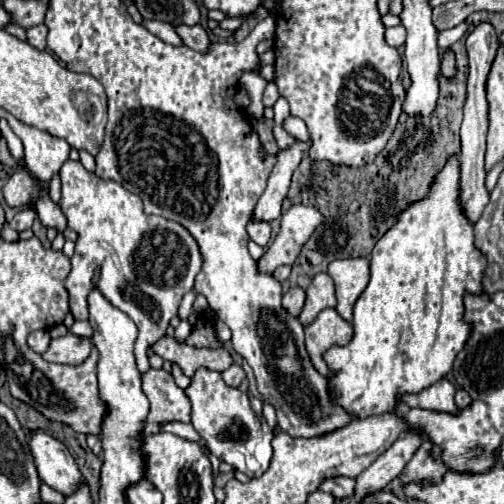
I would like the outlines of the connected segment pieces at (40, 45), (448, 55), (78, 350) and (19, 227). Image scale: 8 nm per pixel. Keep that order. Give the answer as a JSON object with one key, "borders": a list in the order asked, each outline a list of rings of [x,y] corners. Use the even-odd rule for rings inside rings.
{"borders":[[[[45,24],[27,28],[25,32],[27,32],[27,42],[29,42],[31,46],[35,46],[37,50],[45,50],[45,48],[47,48],[47,44],[45,44],[45,40],[47,40],[47,26],[45,26]]],[[[447,50],[443,56],[441,56],[441,76],[453,80],[457,76],[457,64],[455,64],[455,52],[453,50]]],[[[67,334],[57,340],[51,340],[49,350],[43,354],[43,358],[47,362],[79,366],[89,358],[89,354],[91,354],[91,340],[89,338],[79,338],[75,334]]],[[[19,210],[19,212],[13,216],[13,220],[9,222],[9,226],[11,226],[13,230],[17,230],[17,232],[23,232],[23,230],[31,228],[33,218],[35,218],[35,210]]]]}

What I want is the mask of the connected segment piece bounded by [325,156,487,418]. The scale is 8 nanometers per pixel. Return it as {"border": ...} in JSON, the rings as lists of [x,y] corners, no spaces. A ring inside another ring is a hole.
{"border":[[[453,156],[445,168],[437,174],[435,184],[431,188],[431,196],[427,196],[421,202],[411,204],[405,212],[401,212],[399,222],[395,224],[395,228],[391,228],[373,248],[371,254],[371,280],[369,286],[365,288],[365,292],[359,296],[357,304],[355,304],[355,316],[353,316],[353,330],[355,336],[347,346],[335,346],[331,350],[325,352],[325,360],[329,364],[329,370],[335,374],[329,380],[329,388],[331,388],[331,396],[335,398],[337,404],[343,404],[343,408],[347,408],[347,412],[355,414],[357,418],[367,418],[373,414],[385,414],[385,412],[393,412],[395,410],[395,396],[399,396],[399,392],[421,392],[423,388],[429,388],[431,384],[435,384],[435,380],[441,380],[445,374],[451,372],[453,368],[453,360],[455,356],[463,350],[463,344],[467,342],[467,336],[471,334],[471,326],[465,324],[463,318],[463,294],[465,292],[473,292],[473,294],[481,294],[481,276],[483,276],[483,268],[487,266],[487,262],[483,260],[483,254],[475,248],[473,244],[473,226],[469,224],[469,220],[463,216],[461,208],[459,208],[459,160]]]}

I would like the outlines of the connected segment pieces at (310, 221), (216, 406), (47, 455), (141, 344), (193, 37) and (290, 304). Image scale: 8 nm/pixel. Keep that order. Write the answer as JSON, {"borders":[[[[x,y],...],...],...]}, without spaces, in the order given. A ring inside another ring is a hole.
{"borders":[[[[291,206],[281,216],[281,230],[273,244],[267,248],[265,256],[257,262],[259,272],[273,272],[281,264],[293,264],[303,248],[303,244],[311,238],[315,228],[323,224],[325,216],[315,206]]],[[[199,368],[199,372],[195,372],[191,386],[185,392],[193,404],[191,422],[209,452],[231,464],[235,470],[241,470],[249,478],[261,476],[271,464],[273,432],[265,418],[251,410],[247,394],[239,392],[237,388],[227,388],[227,384],[219,380],[219,372],[207,372],[207,368]]],[[[29,430],[29,446],[39,478],[53,490],[69,496],[83,482],[83,476],[67,446],[45,430]]],[[[67,160],[61,168],[61,202],[59,208],[67,218],[67,226],[73,228],[79,238],[75,242],[75,254],[71,258],[71,272],[67,276],[67,292],[71,300],[71,312],[75,320],[87,320],[87,292],[91,292],[91,272],[95,272],[95,266],[101,266],[101,278],[99,278],[99,290],[107,300],[123,310],[139,328],[139,336],[135,342],[135,356],[137,366],[141,372],[149,370],[147,362],[147,348],[159,340],[171,318],[177,316],[179,302],[185,292],[193,290],[195,276],[203,268],[203,258],[199,252],[199,246],[195,238],[177,222],[165,220],[161,216],[147,216],[143,212],[143,202],[139,196],[125,190],[115,180],[99,178],[95,172],[87,172],[81,162]]],[[[179,24],[179,26],[175,26],[175,32],[181,36],[183,44],[185,44],[185,46],[189,46],[189,48],[193,48],[193,50],[203,52],[203,50],[207,50],[207,48],[209,48],[209,44],[211,44],[211,40],[209,40],[207,32],[205,32],[199,24],[195,24],[195,26]]],[[[293,286],[293,288],[289,288],[289,292],[283,294],[283,306],[291,316],[297,316],[301,312],[303,304],[305,304],[305,290],[299,286]]]]}

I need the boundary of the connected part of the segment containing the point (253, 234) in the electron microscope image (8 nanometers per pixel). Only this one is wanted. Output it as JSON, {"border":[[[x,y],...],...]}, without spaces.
{"border":[[[249,222],[247,224],[247,234],[249,238],[259,244],[259,246],[267,246],[269,238],[271,238],[271,226],[269,224],[263,224],[263,222]]]}

